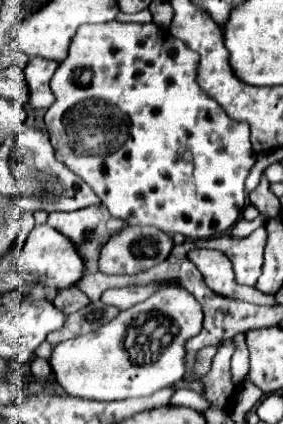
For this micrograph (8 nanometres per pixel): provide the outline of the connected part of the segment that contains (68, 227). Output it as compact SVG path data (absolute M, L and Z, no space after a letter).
M89 206L75 212L53 212L49 214L47 224L73 242L85 264L83 276L97 272L97 260L103 244L111 238L111 234L125 228L125 220L109 216L105 206Z

